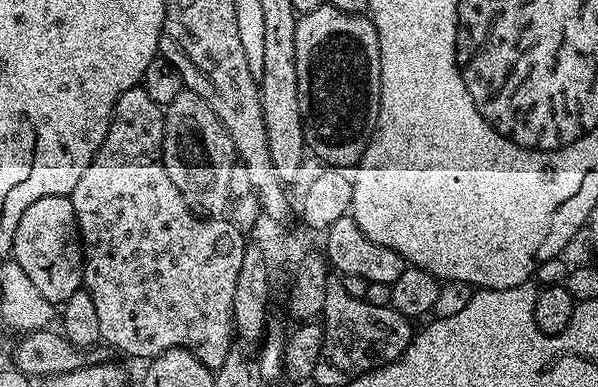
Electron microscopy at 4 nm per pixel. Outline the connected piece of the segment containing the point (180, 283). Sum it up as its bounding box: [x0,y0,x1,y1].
[70,87,248,371]

